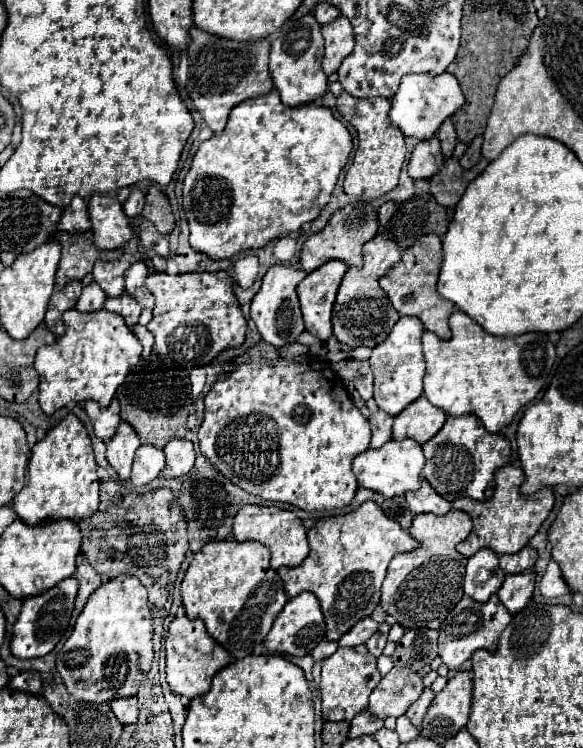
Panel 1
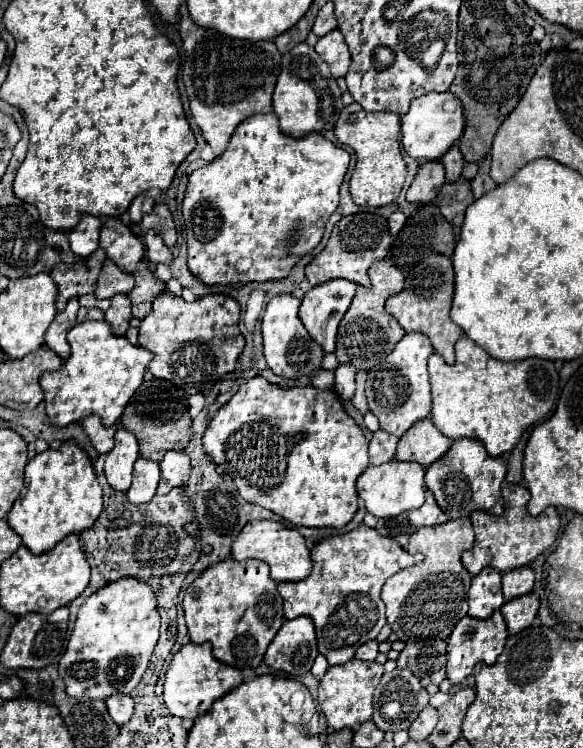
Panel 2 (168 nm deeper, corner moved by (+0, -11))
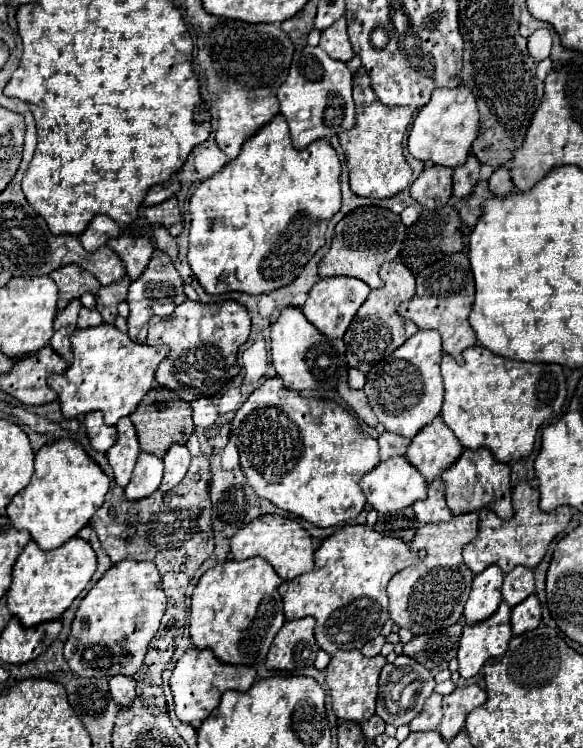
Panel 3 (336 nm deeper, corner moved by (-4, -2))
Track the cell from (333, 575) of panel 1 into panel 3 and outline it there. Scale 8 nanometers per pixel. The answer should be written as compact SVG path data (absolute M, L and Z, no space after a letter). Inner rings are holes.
M368 524L364 526L342 526L336 534L322 540L322 546L314 554L314 570L304 576L296 576L292 580L284 580L278 588L284 600L286 620L296 620L302 616L316 618L316 642L328 654L336 654L338 650L360 650L366 642L376 638L388 620L388 580L406 566L412 566L424 558L424 552L412 552L408 544L400 538L382 536Z

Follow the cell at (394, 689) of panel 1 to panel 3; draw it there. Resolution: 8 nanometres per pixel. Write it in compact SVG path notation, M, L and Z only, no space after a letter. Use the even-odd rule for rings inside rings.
M400 654L392 664L386 664L382 668L380 674L380 682L378 682L378 702L376 702L376 714L392 726L402 726L402 724L410 724L410 720L414 716L420 714L426 698L434 692L434 676L430 674L430 670L426 670L420 662Z

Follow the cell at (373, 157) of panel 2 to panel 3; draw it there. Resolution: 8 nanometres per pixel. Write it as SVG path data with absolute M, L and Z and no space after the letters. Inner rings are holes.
M366 74L354 86L354 104L356 124L340 134L340 144L350 164L350 188L354 194L366 198L392 198L402 192L412 178L412 170L402 154L402 140L414 112L408 106L382 104L372 92Z

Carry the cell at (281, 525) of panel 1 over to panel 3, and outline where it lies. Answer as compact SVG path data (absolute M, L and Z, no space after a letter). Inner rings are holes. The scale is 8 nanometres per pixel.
M260 516L252 520L248 526L232 536L230 546L236 560L246 560L252 556L266 558L282 580L292 580L300 574L312 572L314 568L314 548L308 532L298 522L284 516Z

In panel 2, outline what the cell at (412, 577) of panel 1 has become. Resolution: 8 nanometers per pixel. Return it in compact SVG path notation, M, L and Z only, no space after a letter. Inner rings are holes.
M468 517L446 521L438 527L424 527L410 535L408 553L422 553L424 561L392 575L382 587L382 601L392 631L404 643L448 639L452 627L468 611L470 573L460 563L460 555L474 547L474 529Z

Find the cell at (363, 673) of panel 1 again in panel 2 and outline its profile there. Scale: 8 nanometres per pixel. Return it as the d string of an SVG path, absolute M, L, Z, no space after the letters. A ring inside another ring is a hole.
M352 659L344 665L328 667L318 687L318 705L328 725L334 727L336 731L346 729L346 727L356 731L364 721L368 721L372 717L372 695L382 675L384 675L384 667L376 661Z

